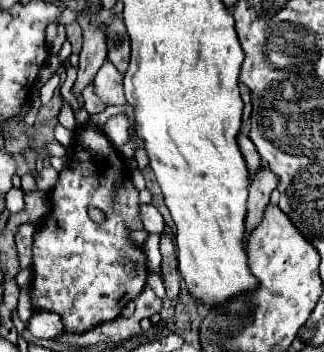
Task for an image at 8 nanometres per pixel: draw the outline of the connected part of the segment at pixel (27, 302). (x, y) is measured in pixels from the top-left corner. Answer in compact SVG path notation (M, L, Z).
M23 286L23 288L21 288L17 314L19 314L19 318L25 322L25 326L29 326L29 318L33 316L33 312L31 312L31 286Z

